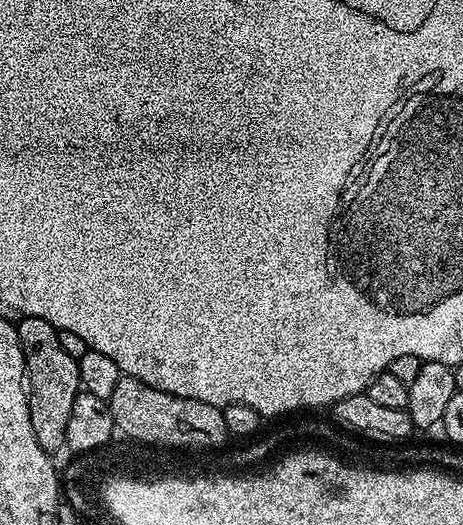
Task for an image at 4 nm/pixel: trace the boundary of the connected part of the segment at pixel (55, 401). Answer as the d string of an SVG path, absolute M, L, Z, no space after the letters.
M27 317L18 322L16 330L24 356L30 423L34 427L34 435L40 446L49 455L56 455L60 448L65 448L71 407L75 397L82 392L80 362L75 356L68 354L67 347L60 342L60 330L46 323L46 319Z

